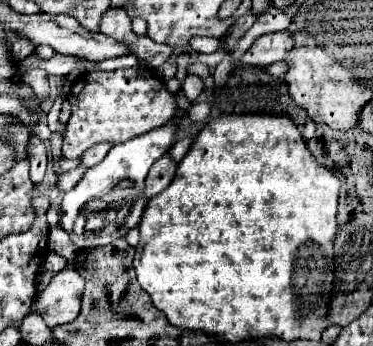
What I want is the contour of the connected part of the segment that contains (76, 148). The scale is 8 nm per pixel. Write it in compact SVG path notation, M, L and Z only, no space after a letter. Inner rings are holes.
M135 65L119 71L91 71L75 79L69 93L71 119L63 139L63 155L77 159L83 151L97 143L121 143L145 131L151 131L173 119L177 103L165 89L161 77L145 65Z

